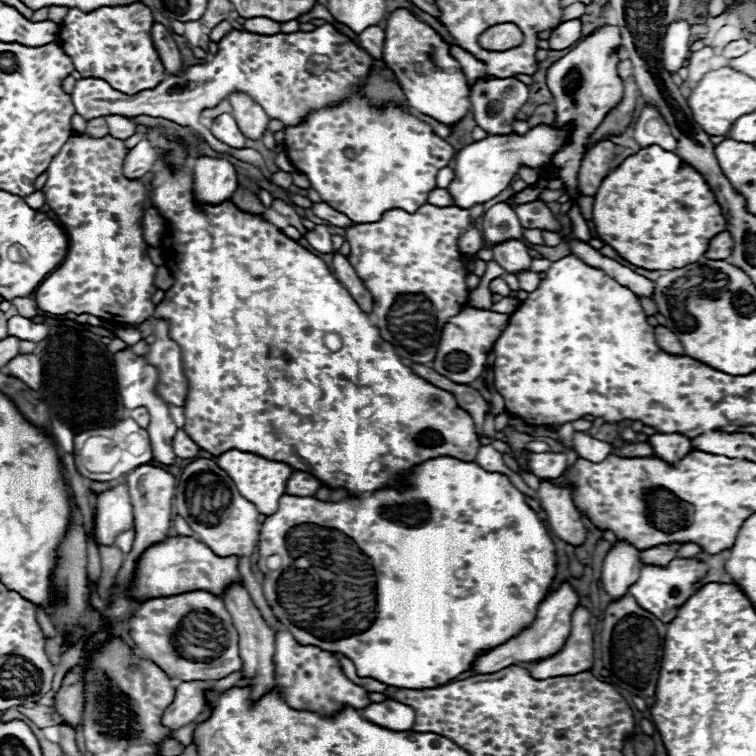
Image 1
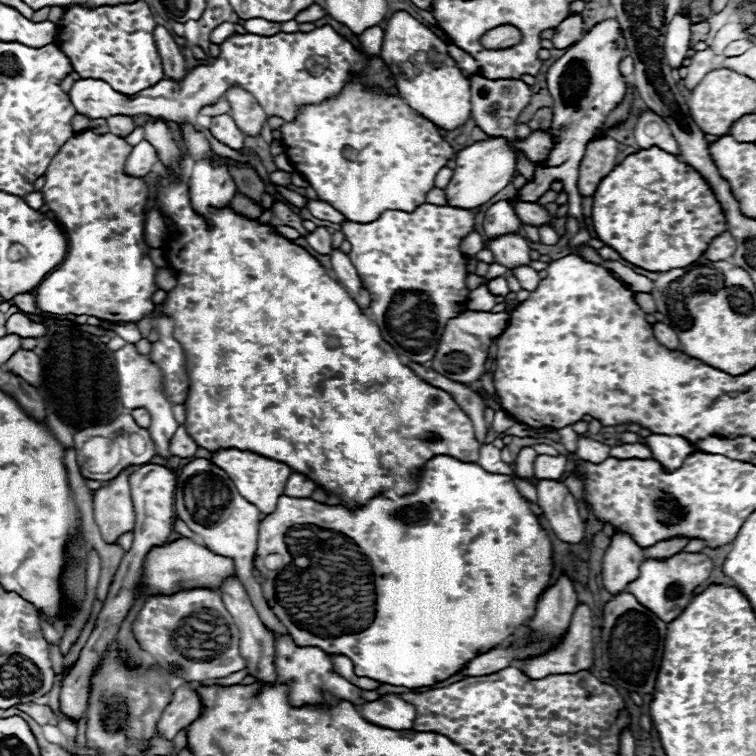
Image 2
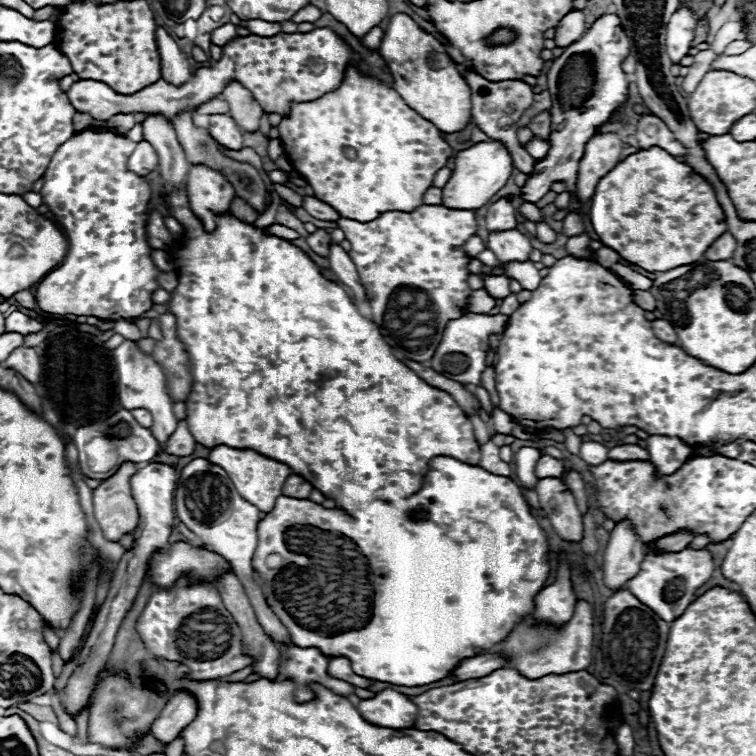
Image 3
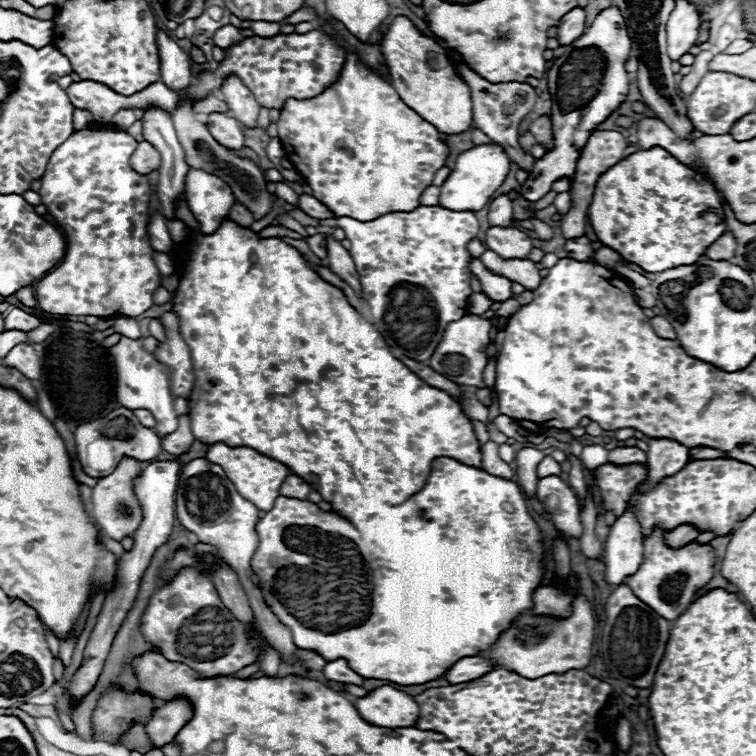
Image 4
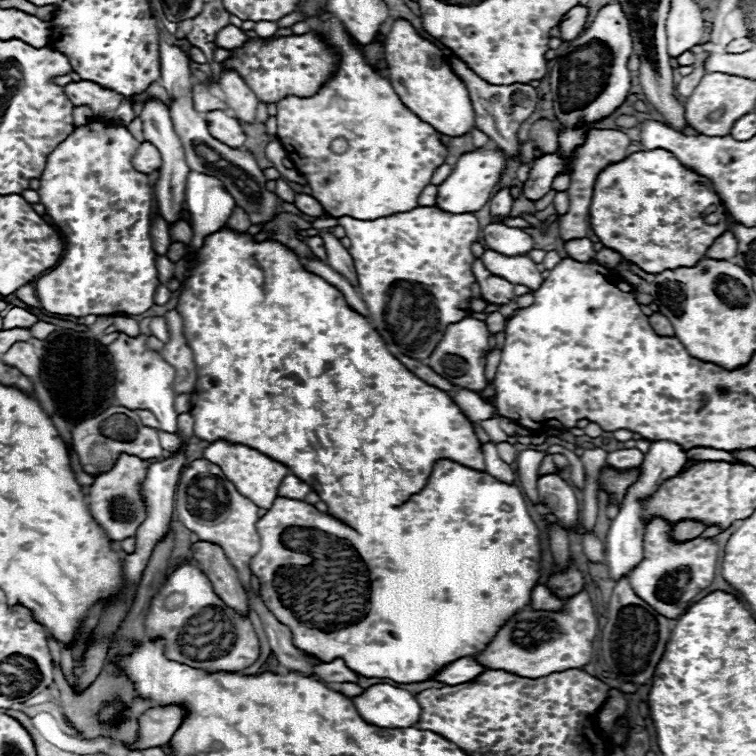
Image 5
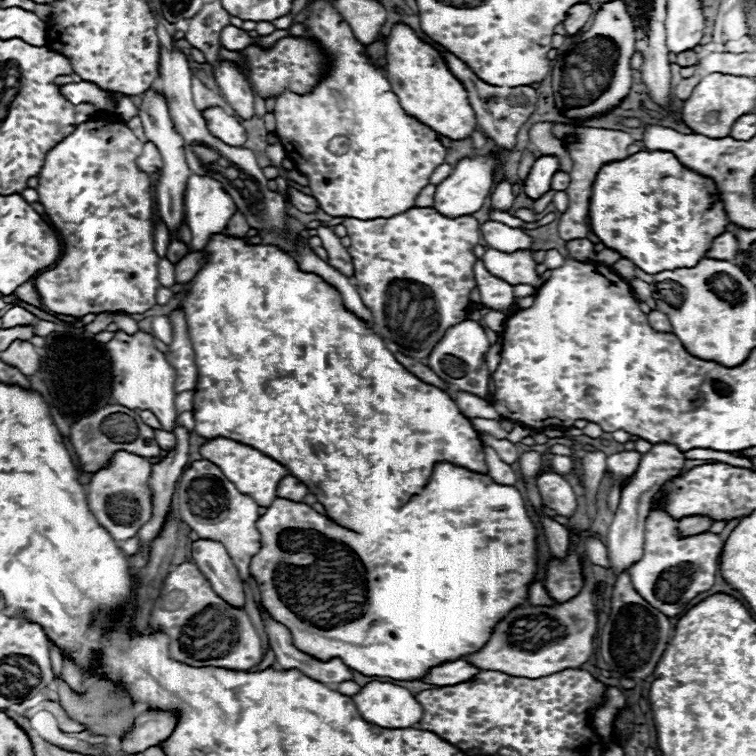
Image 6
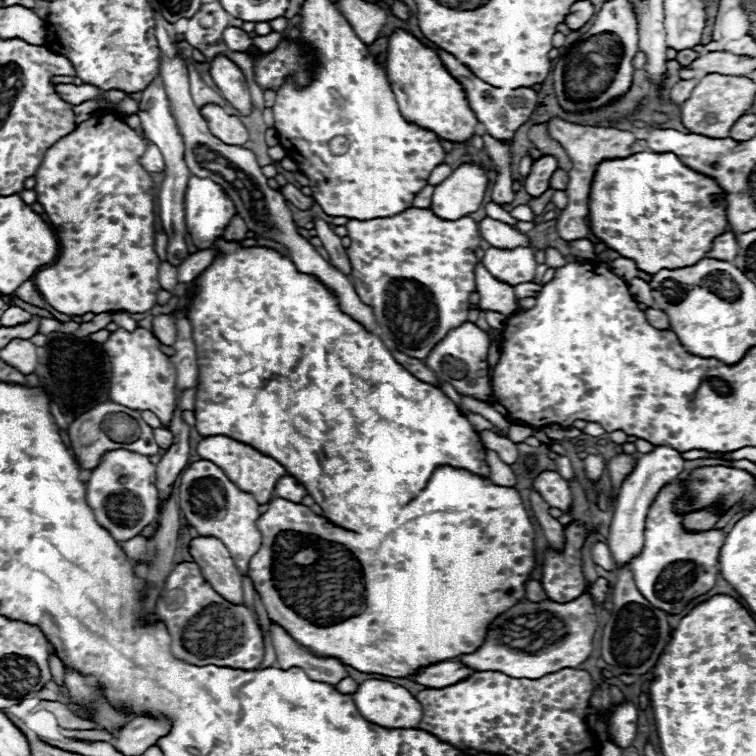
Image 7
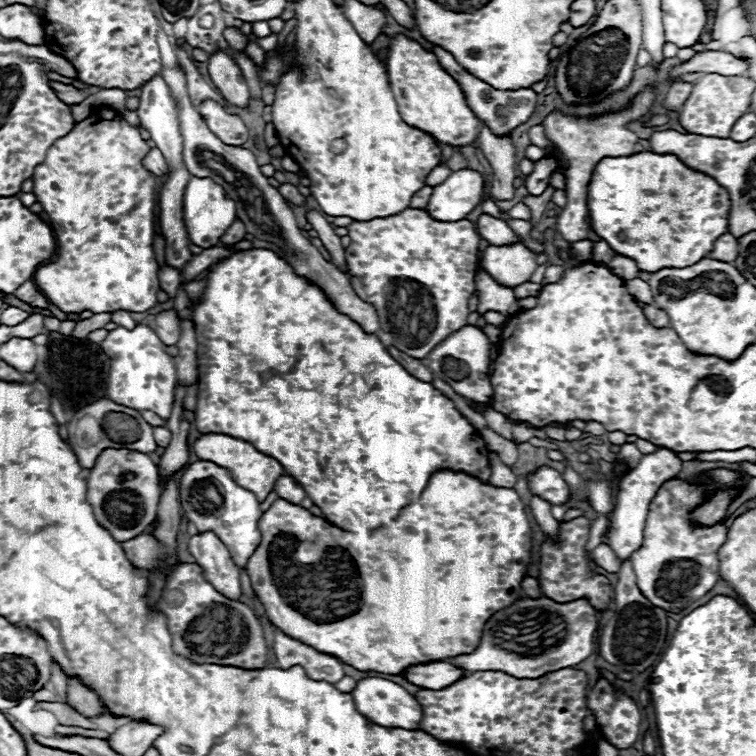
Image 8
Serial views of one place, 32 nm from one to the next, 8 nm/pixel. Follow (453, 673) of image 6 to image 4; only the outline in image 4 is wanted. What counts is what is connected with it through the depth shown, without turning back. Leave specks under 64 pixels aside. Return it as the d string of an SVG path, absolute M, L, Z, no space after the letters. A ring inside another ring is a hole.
M468 656L468 658L458 660L454 666L450 666L444 672L442 678L448 680L450 684L460 684L460 682L468 682L468 680L480 678L482 674L486 674L490 670L492 670L492 664L486 662L484 658L480 658L480 656Z

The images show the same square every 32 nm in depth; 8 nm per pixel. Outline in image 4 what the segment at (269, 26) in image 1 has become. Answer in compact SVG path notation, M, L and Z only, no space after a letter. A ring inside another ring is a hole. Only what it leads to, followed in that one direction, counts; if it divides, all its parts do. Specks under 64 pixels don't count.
M256 20L252 22L252 32L256 36L262 36L262 38L270 38L270 36L276 36L280 32L280 24L278 22L264 22L264 20Z

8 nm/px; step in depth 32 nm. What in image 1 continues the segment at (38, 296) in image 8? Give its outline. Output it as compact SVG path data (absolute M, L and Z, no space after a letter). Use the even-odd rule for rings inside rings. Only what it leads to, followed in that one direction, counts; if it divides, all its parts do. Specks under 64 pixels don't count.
M18 296L12 300L12 306L16 306L18 314L24 314L26 318L32 318L38 314L38 306L32 296Z

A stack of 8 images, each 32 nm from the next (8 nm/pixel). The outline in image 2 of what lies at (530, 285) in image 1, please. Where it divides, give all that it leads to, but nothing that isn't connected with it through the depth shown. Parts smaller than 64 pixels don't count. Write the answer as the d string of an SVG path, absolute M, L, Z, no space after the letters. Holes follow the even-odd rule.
M526 264L526 266L516 266L516 268L512 268L510 270L512 272L512 276L516 278L516 280L520 280L520 286L524 288L524 290L536 290L538 288L538 284L540 284L540 276L538 276L538 272L530 266L530 264Z

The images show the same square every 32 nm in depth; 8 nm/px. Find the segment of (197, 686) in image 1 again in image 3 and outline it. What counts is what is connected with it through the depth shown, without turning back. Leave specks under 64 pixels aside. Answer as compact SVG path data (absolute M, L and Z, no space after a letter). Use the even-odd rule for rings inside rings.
M176 692L166 702L158 718L152 722L150 734L156 740L168 744L178 736L178 732L184 726L188 726L194 720L194 716L196 716L196 700L186 692Z

